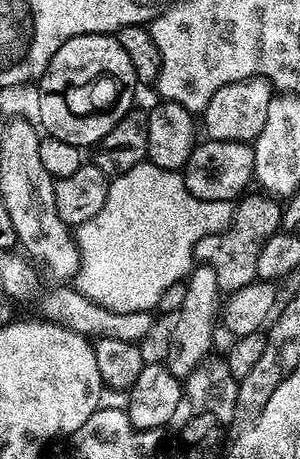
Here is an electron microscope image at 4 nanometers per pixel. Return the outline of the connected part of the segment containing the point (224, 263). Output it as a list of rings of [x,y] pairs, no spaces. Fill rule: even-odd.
[[[267,194],[259,195],[245,195],[237,199],[230,223],[220,233],[210,234],[196,244],[195,259],[214,270],[214,278],[218,278],[221,293],[234,293],[257,279],[258,250],[262,250],[262,246],[274,233],[281,231],[281,205]]]

